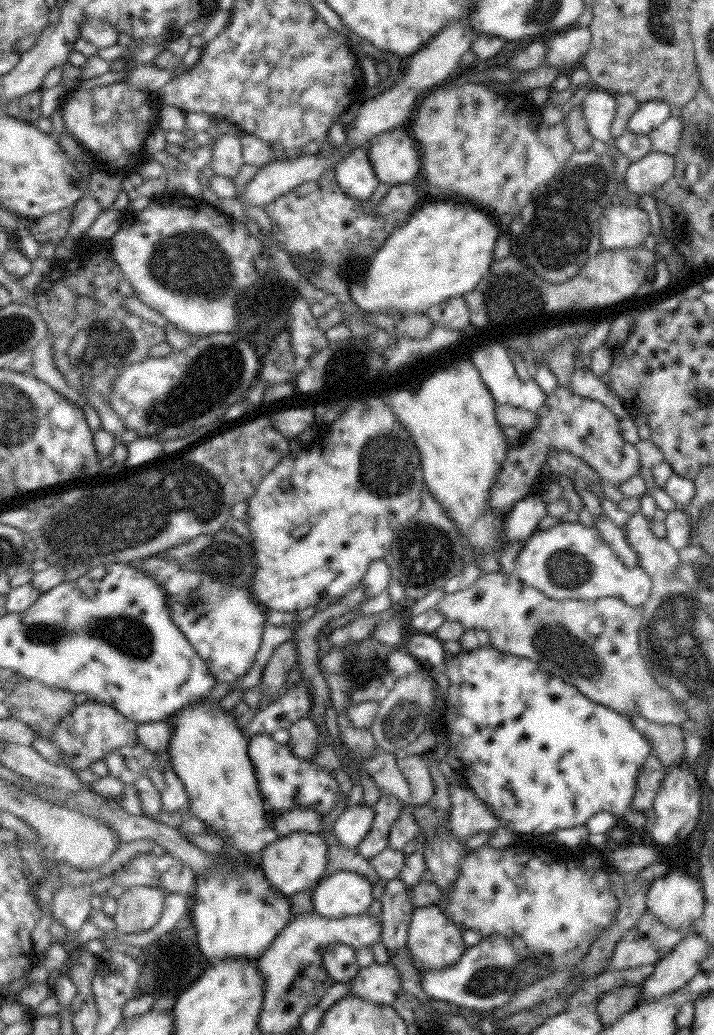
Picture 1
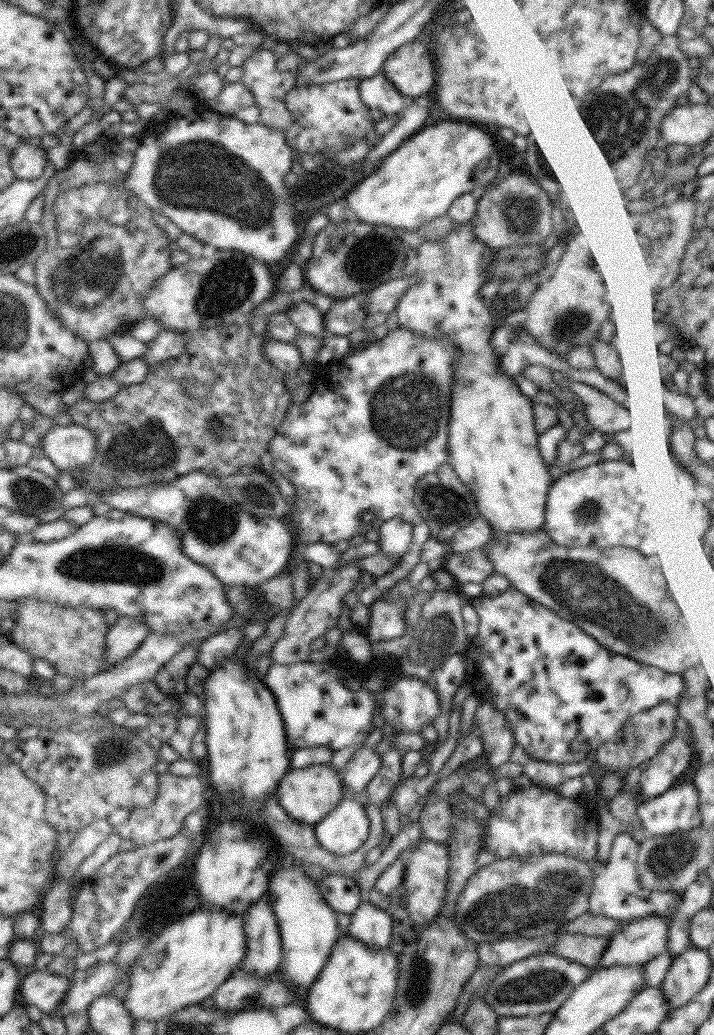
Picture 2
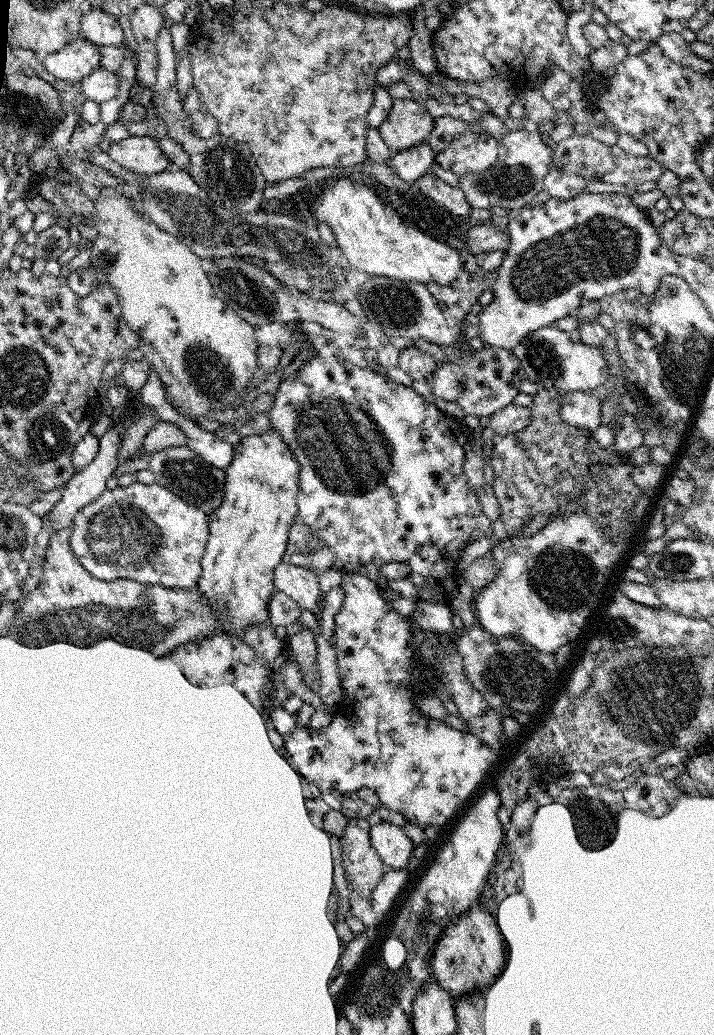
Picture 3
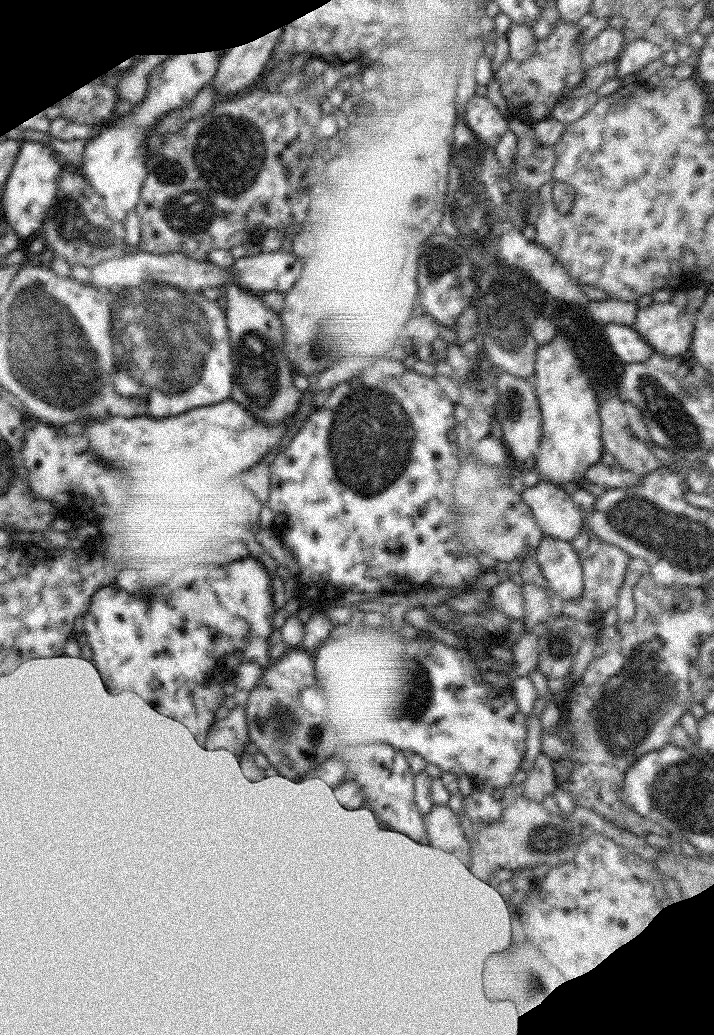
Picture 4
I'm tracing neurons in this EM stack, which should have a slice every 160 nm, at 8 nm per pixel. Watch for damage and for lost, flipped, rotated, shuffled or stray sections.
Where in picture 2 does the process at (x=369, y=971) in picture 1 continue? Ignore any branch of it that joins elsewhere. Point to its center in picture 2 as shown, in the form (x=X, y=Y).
(x=372, y=926)

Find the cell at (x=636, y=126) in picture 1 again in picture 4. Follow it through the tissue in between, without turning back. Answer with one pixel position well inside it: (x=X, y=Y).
(x=572, y=5)

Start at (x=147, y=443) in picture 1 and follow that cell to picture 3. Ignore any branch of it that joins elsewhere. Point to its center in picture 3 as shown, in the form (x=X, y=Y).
(x=581, y=410)

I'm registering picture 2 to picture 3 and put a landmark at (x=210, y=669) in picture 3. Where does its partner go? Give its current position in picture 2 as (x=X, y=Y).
(x=534, y=634)

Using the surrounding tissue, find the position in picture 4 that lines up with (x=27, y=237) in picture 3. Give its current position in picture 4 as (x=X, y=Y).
(x=354, y=83)

